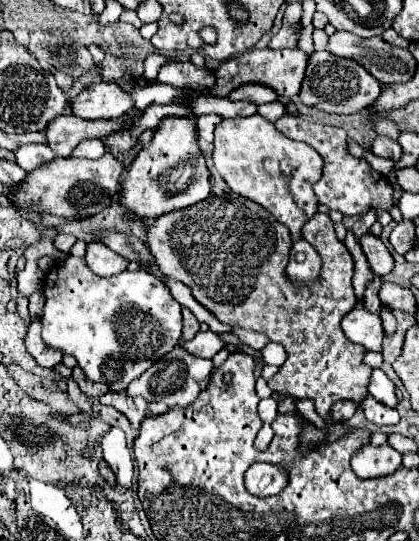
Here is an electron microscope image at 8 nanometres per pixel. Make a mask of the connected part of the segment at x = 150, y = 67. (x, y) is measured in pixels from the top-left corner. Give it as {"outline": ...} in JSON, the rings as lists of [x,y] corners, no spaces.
{"outline":[[[151,53],[145,57],[145,71],[143,75],[147,75],[147,79],[157,79],[157,69],[167,63],[167,59],[163,55],[157,55],[157,53]]]}

